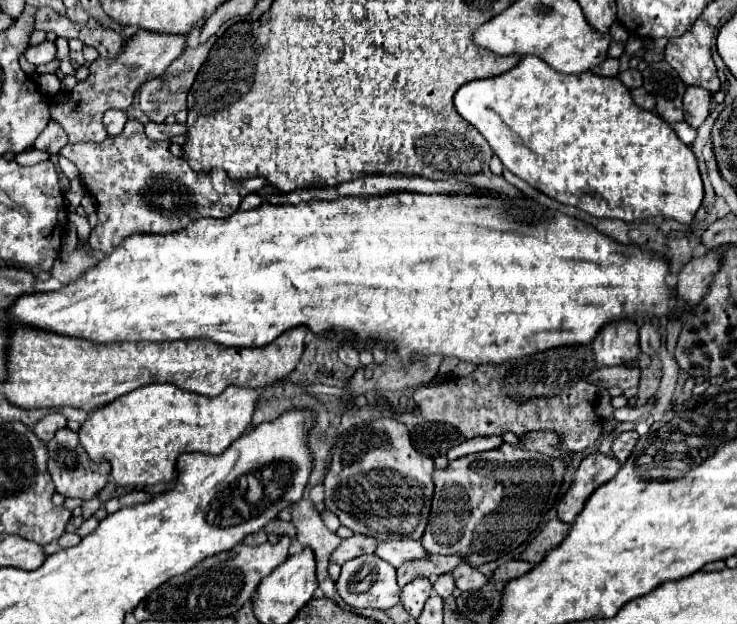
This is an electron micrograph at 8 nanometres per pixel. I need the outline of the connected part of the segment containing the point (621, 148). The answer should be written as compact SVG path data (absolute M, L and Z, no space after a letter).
M526 56L510 72L504 72L496 78L484 78L484 80L474 80L474 82L464 84L454 96L454 106L456 106L458 114L488 140L494 154L502 160L504 168L508 168L518 178L526 180L532 188L540 190L542 194L546 194L562 204L580 208L594 218L616 218L616 220L624 220L624 222L634 222L634 220L646 220L650 216L664 216L664 218L674 218L678 222L690 224L694 214L698 212L698 208L702 204L704 186L702 186L702 178L698 172L694 152L690 150L690 146L686 146L684 142L680 142L674 136L674 132L666 120L662 120L658 114L652 114L652 112L638 108L630 96L630 90L618 78L602 78L602 76L596 76L590 72L564 76L564 74L548 70L548 66L538 56Z

